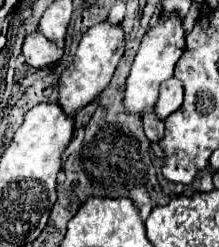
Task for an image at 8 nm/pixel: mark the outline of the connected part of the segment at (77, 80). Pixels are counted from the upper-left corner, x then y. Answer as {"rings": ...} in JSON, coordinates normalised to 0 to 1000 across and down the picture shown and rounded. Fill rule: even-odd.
{"rings":[[[489,81],[416,105],[379,138],[333,251],[269,308],[269,332],[260,332],[269,405],[260,413],[269,413],[279,445],[324,470],[361,437],[425,413],[470,372],[470,356],[507,332],[507,308],[516,308],[525,267],[553,227],[562,227],[562,121],[543,105],[507,105]]]}

